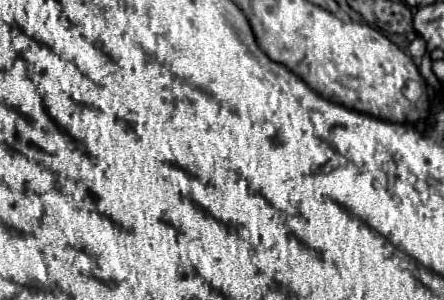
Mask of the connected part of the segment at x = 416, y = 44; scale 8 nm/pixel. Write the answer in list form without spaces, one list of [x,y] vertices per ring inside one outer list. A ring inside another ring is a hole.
[[[421,37],[414,39],[410,43],[408,51],[417,66],[420,65],[422,57],[426,53],[426,48],[427,45],[425,44],[425,41]]]

